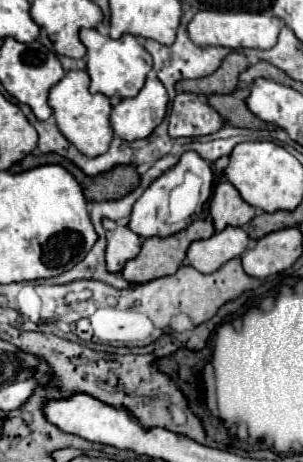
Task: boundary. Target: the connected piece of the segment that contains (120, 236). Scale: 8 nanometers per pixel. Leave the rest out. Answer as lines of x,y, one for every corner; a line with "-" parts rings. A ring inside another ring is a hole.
129,228
107,230
107,248
105,248
107,270
121,272
125,262
129,262
131,258
135,258
139,254
141,242
143,240

